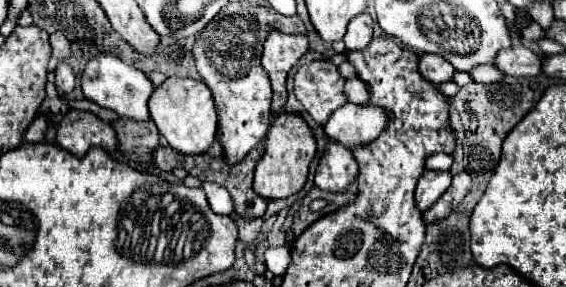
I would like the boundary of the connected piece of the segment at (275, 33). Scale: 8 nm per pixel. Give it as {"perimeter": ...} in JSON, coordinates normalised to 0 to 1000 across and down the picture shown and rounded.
{"perimeter":[[[475,105],[472,139],[465,153],[461,230],[475,258],[482,307],[482,397],[493,397],[507,355],[507,251],[521,230],[521,216],[542,181],[542,132],[535,118],[500,118],[493,105]]]}

